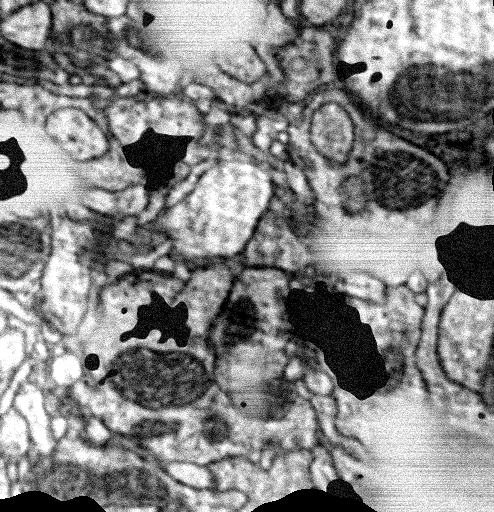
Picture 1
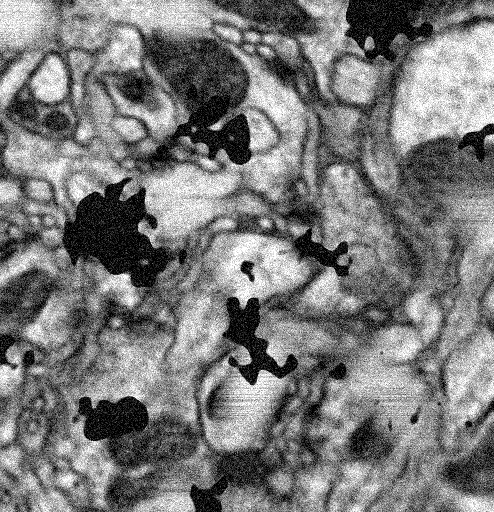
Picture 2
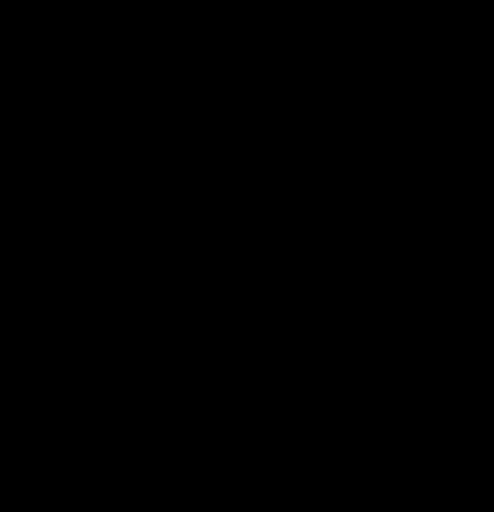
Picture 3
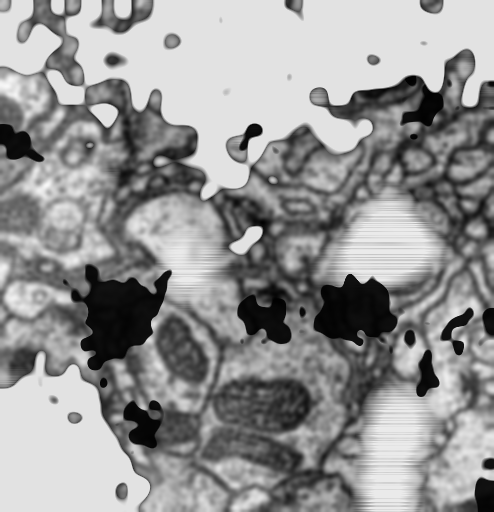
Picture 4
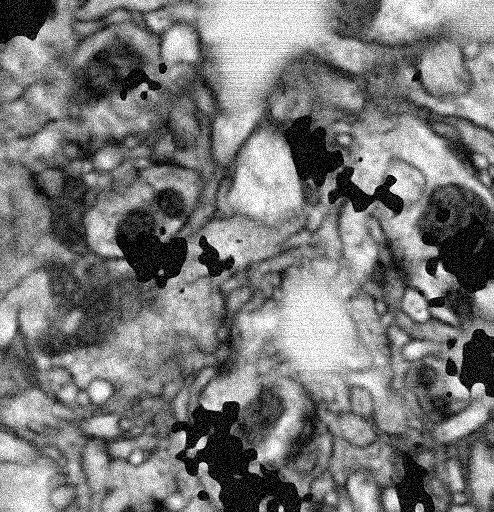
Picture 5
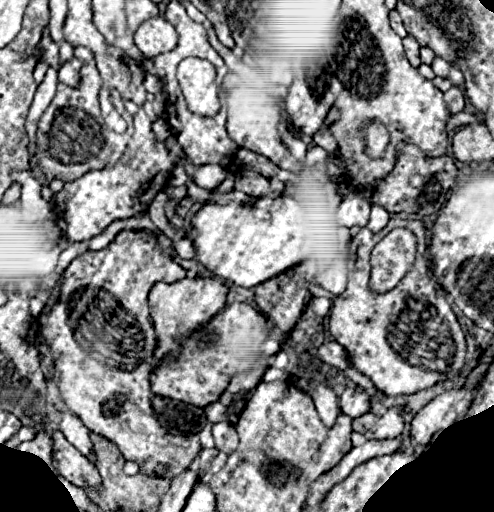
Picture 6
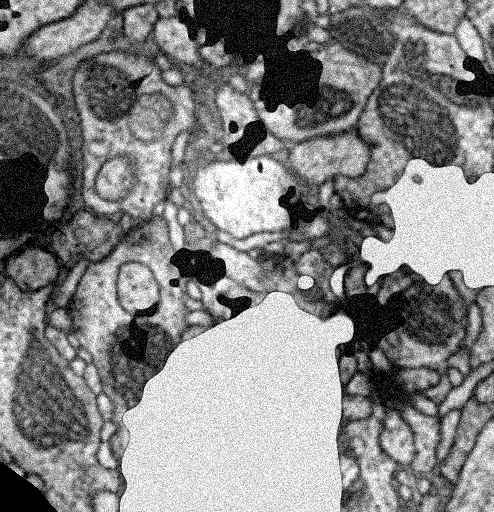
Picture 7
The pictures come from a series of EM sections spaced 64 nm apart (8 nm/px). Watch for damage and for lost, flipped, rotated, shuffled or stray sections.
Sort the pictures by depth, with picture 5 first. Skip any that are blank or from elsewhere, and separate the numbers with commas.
5, 2, 4, 7, 1, 6

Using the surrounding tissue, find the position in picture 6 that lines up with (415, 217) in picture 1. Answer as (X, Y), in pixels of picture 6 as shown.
(406, 372)

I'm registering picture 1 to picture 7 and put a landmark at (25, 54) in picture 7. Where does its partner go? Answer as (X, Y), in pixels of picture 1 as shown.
(486, 148)

